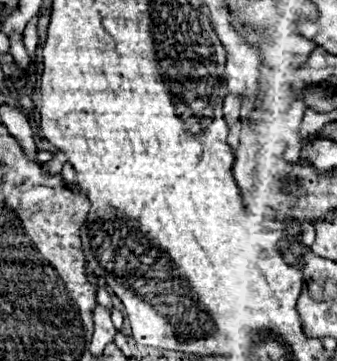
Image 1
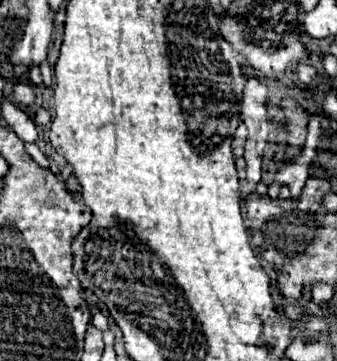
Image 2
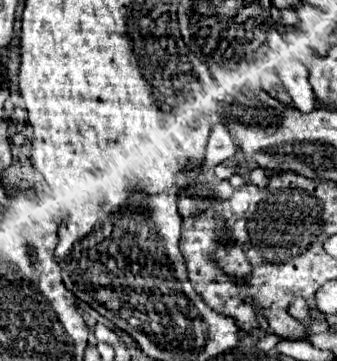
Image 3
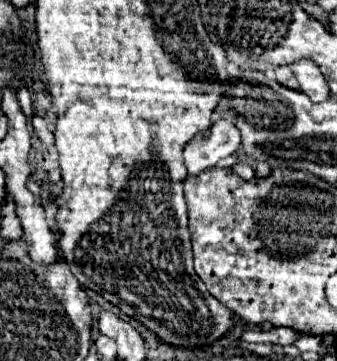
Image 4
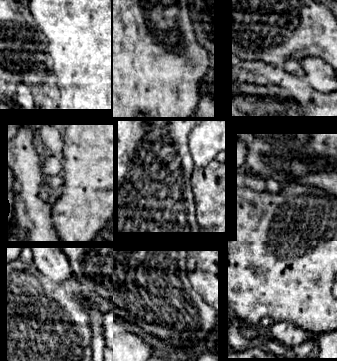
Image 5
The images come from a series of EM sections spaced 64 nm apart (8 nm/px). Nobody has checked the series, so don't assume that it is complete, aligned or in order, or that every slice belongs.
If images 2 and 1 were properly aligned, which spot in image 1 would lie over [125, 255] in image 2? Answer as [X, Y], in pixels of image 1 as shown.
[127, 235]

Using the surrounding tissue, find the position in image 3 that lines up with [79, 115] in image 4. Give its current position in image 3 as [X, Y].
[60, 133]

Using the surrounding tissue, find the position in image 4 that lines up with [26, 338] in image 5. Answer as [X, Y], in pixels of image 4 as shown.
[20, 332]

